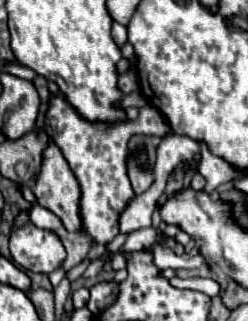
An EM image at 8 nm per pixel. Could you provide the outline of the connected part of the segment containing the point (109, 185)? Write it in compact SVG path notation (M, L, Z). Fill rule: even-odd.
M51 97L51 107L45 115L45 127L49 137L63 151L71 171L75 173L81 199L79 199L79 215L81 215L81 233L89 235L95 245L109 243L119 233L119 217L125 211L127 203L135 197L129 177L125 175L127 163L127 143L131 135L159 135L165 137L169 125L165 117L151 105L145 105L139 111L135 121L115 121L115 123L99 123L83 119L65 99Z

